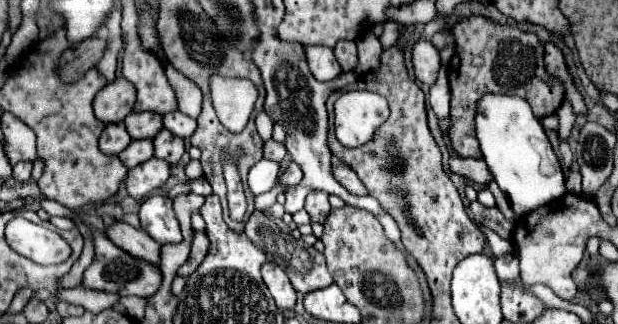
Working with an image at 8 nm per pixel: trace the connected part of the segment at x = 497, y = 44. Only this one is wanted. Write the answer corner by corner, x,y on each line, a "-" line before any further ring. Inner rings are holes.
469,16
463,18
461,22
457,22
453,28
455,34
455,54
449,62
449,86
451,86
451,126
449,126
449,142
451,148
457,156
461,158
481,158
479,154
479,142
475,138
475,124
473,124
473,114
475,114
475,102
479,96
483,96
485,92
495,92
495,94
513,94
513,96
521,96
525,98
531,108
533,114
537,118
549,116
553,114
563,98
565,98
565,86
559,78
555,78
553,74
547,72
545,68
545,52
543,52
543,44
539,40
537,34
531,32
523,32
515,26
503,26
499,22
493,22
485,16

